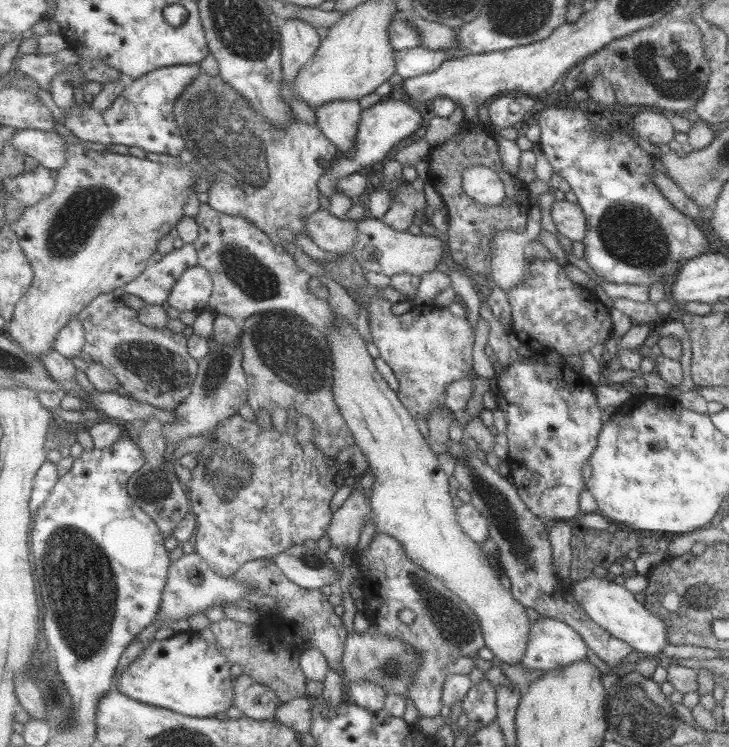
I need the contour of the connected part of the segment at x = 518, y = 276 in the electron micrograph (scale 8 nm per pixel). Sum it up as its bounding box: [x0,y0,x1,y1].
[490,206,540,292]

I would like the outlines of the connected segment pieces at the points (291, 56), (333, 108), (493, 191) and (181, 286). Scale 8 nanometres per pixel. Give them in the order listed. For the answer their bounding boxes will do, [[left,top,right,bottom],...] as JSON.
[[282,18,323,81],[316,100,361,154],[462,165,504,205],[168,266,214,313]]

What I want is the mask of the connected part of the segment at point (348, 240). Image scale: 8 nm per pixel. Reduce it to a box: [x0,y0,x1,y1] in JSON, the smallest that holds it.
[308,204,357,254]

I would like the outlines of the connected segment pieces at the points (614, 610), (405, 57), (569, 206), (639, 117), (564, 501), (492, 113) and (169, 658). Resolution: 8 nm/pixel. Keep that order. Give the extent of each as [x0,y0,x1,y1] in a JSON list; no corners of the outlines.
[[570,575,668,658],[394,46,451,79],[550,195,586,242],[632,110,676,146],[494,360,602,522],[487,93,534,128],[117,629,236,718]]

